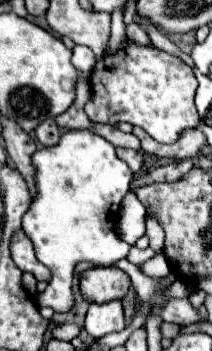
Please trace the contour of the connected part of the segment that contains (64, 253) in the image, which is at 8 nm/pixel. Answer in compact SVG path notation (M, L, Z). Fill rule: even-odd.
M70 130L62 135L60 142L52 148L42 148L32 156L36 168L36 188L38 196L32 200L28 212L22 218L22 230L34 244L36 258L52 270L52 280L48 288L34 296L34 302L40 308L52 308L54 312L68 312L74 306L72 296L72 272L78 262L88 260L96 266L112 266L114 262L128 256L130 246L118 238L116 220L122 198L130 190L130 182L134 180L132 170L116 156L116 150L110 142L90 131Z

